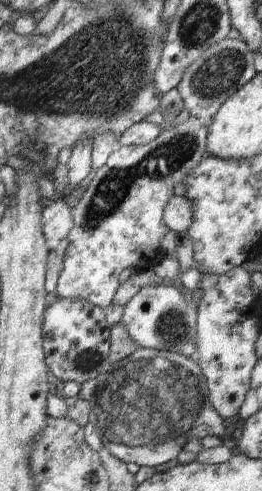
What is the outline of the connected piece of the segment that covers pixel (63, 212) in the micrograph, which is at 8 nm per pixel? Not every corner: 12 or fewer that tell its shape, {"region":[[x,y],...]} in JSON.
{"region":[[55,197],[43,208],[47,241],[61,241],[73,229],[71,207]]}

